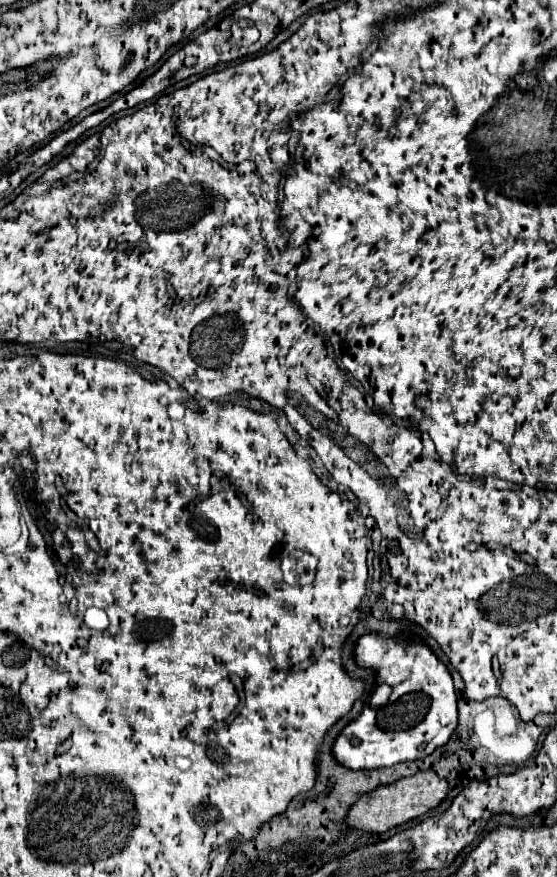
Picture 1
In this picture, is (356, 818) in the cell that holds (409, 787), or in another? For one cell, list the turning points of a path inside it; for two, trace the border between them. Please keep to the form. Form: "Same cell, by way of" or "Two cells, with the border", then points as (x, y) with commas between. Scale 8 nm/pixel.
Same cell, by way of (387, 807)

